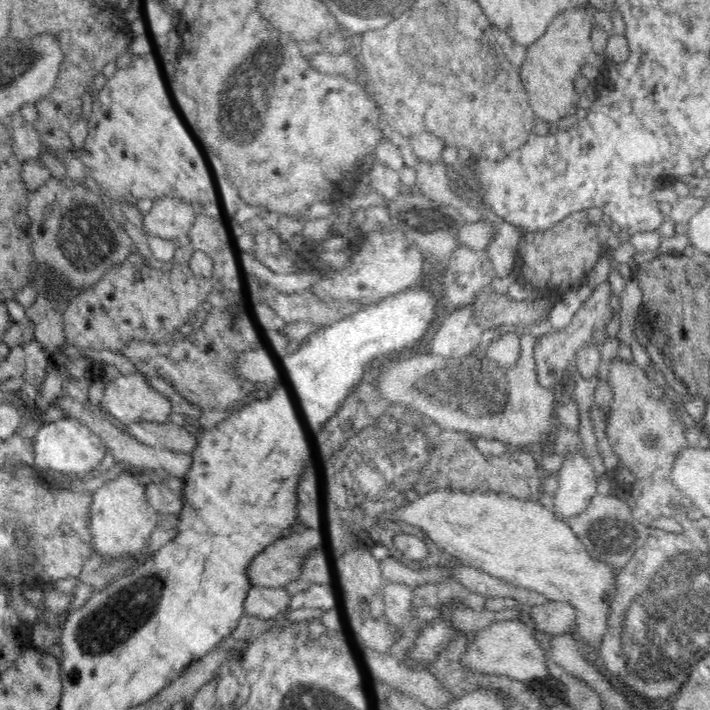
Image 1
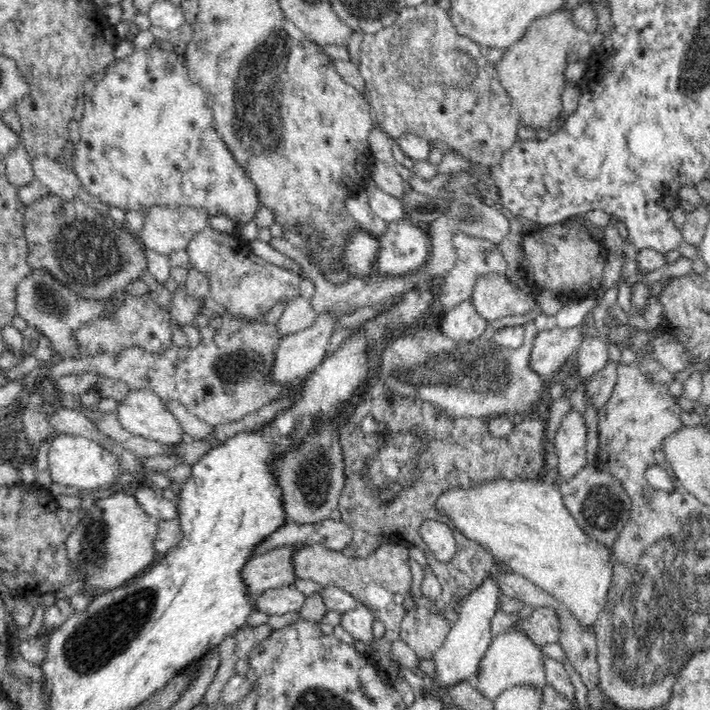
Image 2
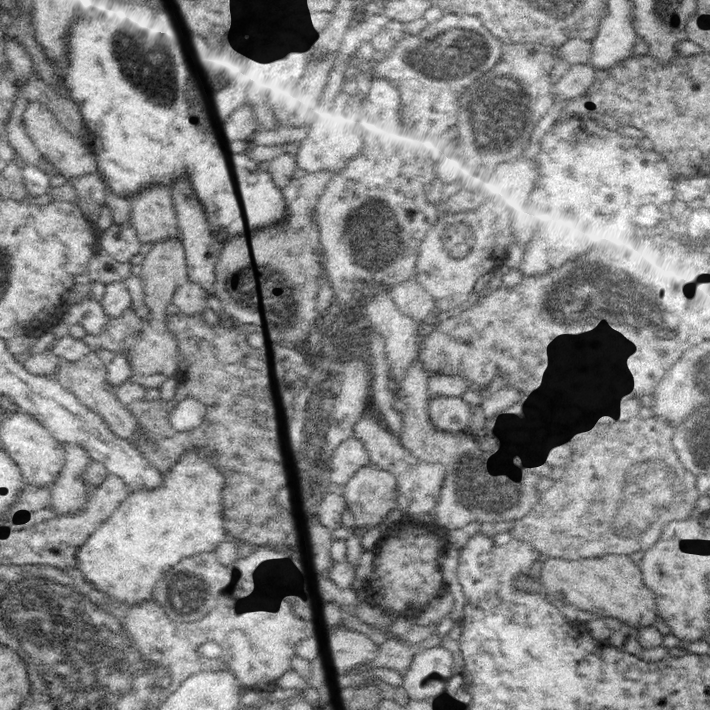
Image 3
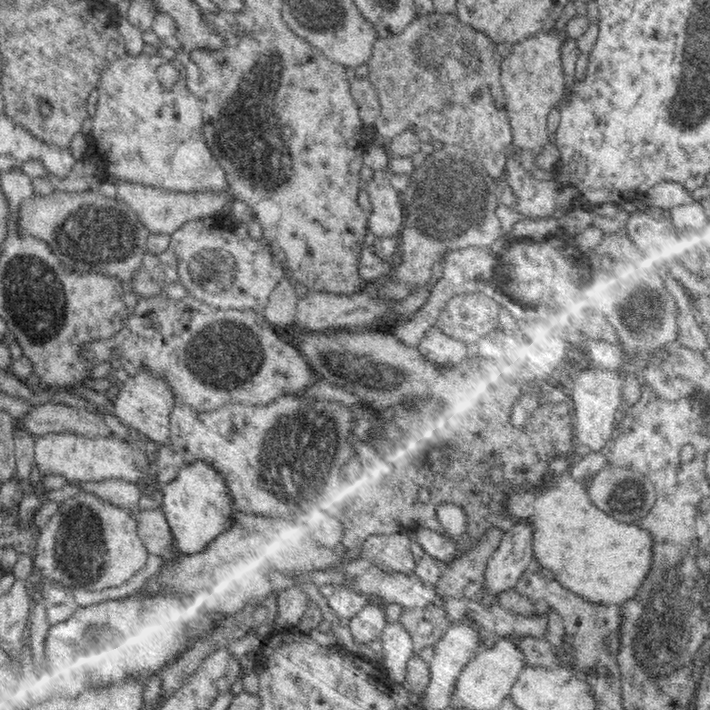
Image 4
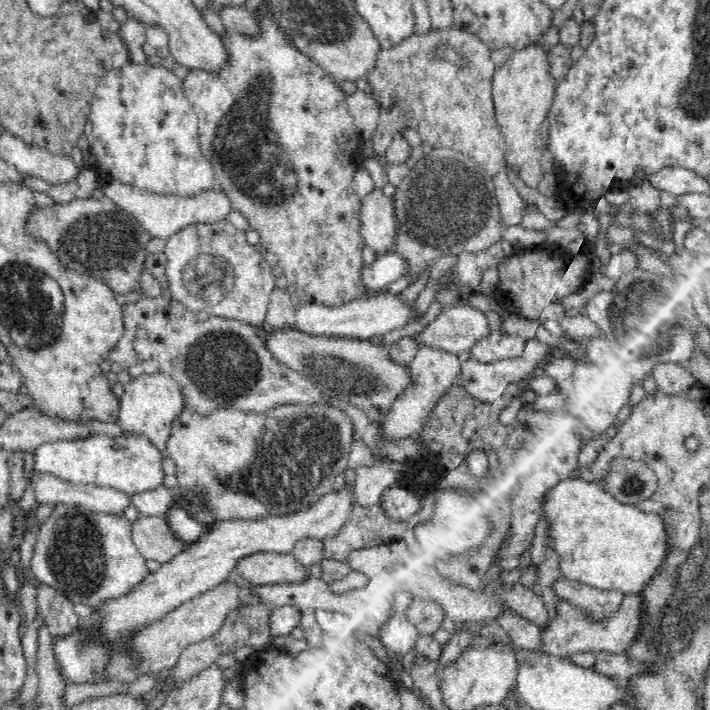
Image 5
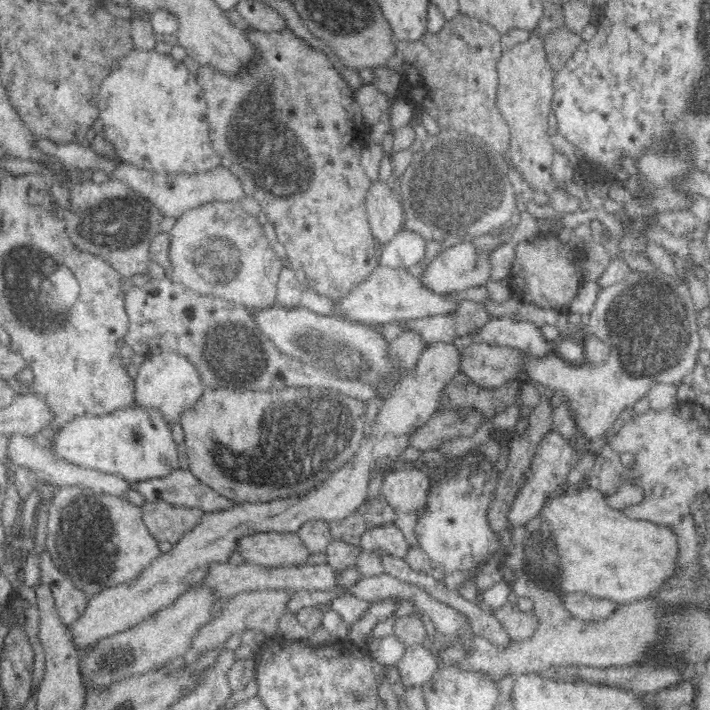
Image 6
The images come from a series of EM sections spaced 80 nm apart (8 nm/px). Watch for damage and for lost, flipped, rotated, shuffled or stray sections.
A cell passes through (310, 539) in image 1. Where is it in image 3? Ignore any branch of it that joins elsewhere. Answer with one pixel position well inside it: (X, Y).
(152, 211)

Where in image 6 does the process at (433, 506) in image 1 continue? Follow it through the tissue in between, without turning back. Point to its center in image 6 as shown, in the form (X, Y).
(601, 552)

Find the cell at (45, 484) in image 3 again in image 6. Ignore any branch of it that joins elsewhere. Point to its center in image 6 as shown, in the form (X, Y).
(456, 697)

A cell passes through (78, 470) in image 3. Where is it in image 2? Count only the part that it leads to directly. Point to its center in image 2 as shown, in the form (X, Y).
(545, 626)

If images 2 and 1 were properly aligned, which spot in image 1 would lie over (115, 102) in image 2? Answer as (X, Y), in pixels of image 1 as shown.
(130, 92)

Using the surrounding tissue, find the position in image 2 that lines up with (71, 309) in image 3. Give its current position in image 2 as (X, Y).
(361, 639)

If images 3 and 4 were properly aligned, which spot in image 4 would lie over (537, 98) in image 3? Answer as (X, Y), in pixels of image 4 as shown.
(67, 204)

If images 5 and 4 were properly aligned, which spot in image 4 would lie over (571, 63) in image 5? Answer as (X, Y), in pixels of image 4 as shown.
(575, 53)

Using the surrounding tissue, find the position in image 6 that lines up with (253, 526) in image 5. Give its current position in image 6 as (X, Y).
(263, 512)

